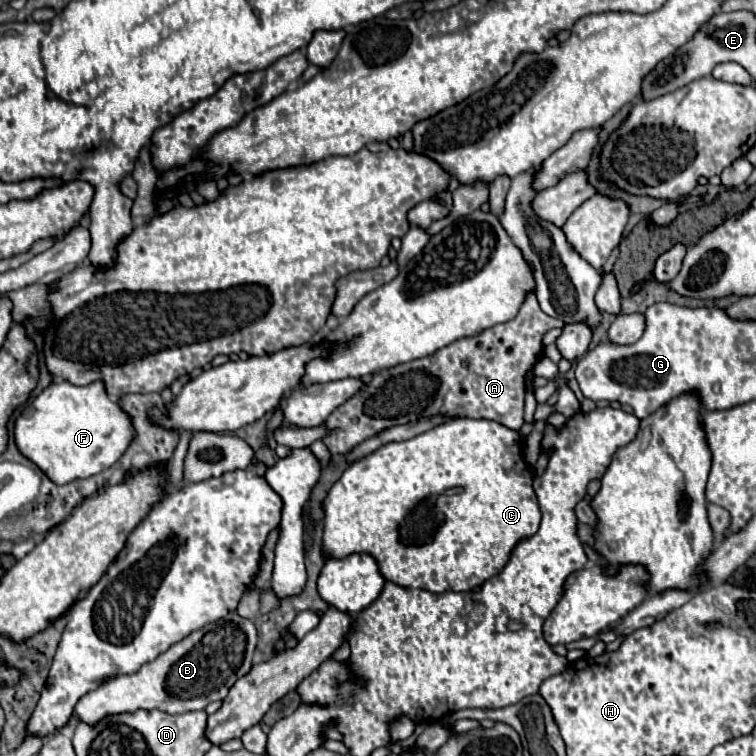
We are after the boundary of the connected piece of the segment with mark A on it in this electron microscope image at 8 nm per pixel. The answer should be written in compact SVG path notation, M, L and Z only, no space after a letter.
M531 293L513 321L485 329L485 333L477 337L455 341L429 357L379 371L353 399L327 417L327 427L333 429L333 433L325 437L325 445L331 453L347 453L383 429L417 421L417 417L431 417L433 413L493 419L509 429L521 429L525 401L523 377L537 361L543 335L563 325L563 321L545 315L537 305L537 297Z

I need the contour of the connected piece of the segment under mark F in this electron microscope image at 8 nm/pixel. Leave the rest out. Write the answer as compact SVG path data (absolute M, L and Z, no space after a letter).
M55 381L43 389L15 421L19 451L57 485L87 479L109 469L125 453L133 437L135 427L131 415L109 399L103 381L93 381L85 387Z

